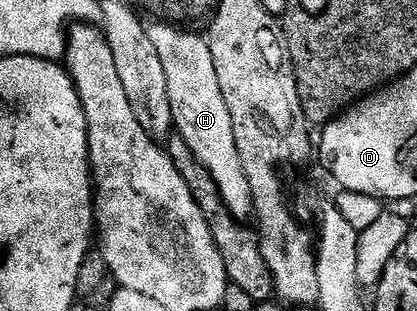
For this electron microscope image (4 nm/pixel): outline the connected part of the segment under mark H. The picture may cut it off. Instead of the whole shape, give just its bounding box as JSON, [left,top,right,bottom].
[146,22,255,217]

